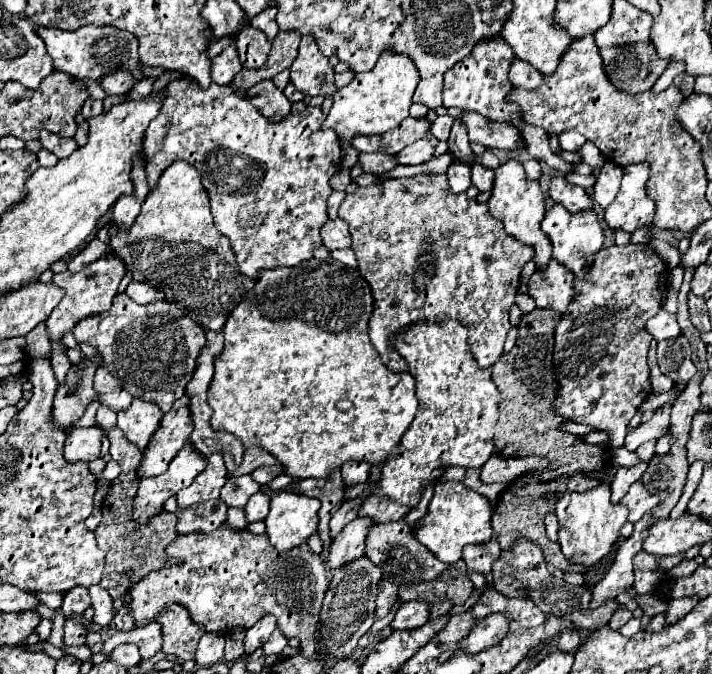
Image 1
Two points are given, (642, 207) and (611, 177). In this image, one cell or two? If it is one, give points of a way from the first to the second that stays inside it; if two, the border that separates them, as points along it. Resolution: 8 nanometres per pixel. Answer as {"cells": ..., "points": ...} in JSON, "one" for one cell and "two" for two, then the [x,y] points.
{"cells":"two","points":[[605,210],[614,202],[614,199],[616,198],[618,191],[620,191],[620,187],[622,185],[623,168]]}

